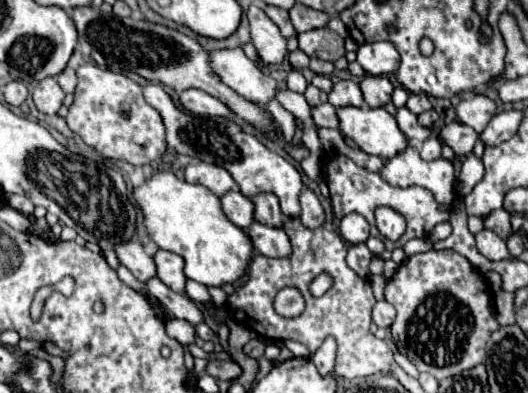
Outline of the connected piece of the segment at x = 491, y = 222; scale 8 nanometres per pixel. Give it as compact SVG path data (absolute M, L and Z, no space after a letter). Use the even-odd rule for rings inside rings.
M496 210L496 212L490 212L484 220L484 226L494 230L500 238L508 238L512 234L512 226L510 226L510 214L506 210Z

